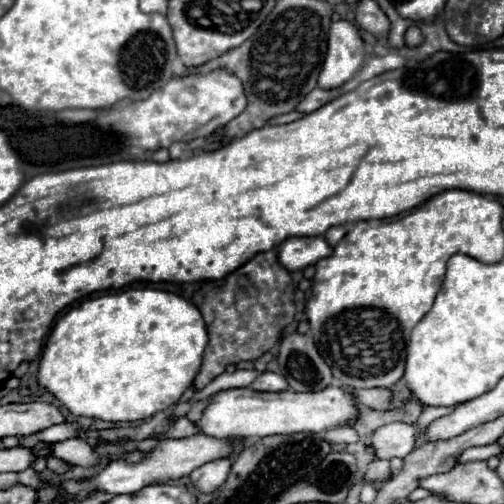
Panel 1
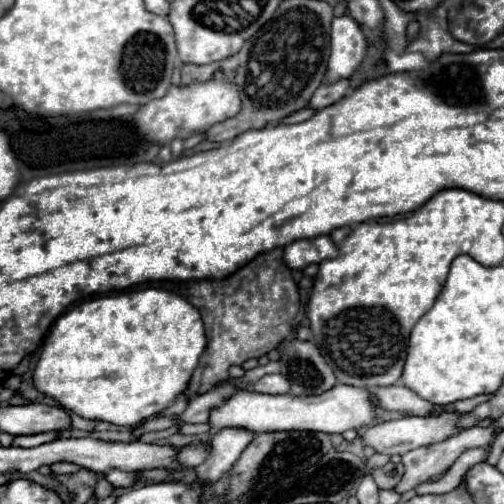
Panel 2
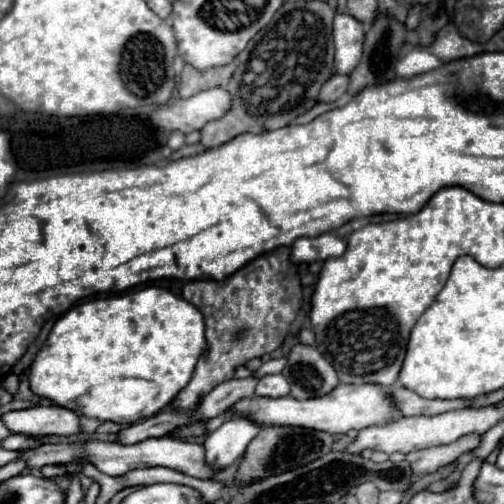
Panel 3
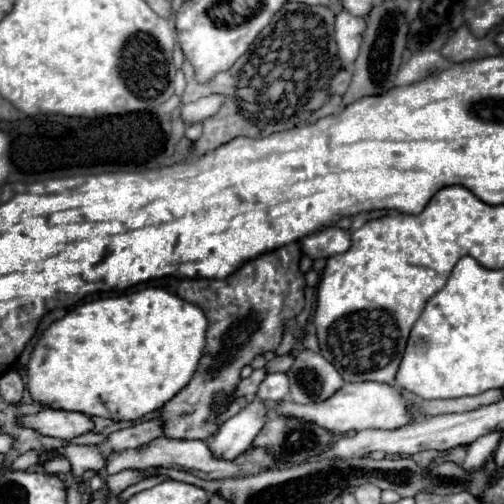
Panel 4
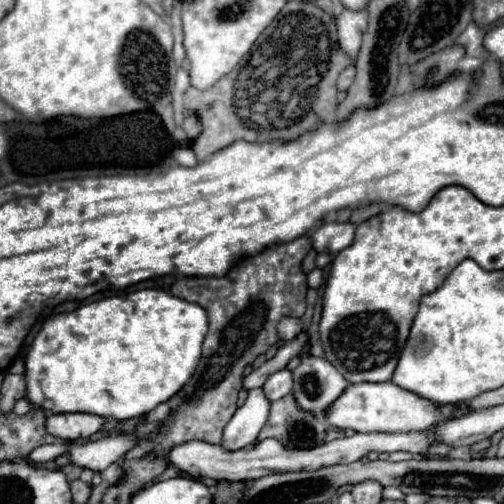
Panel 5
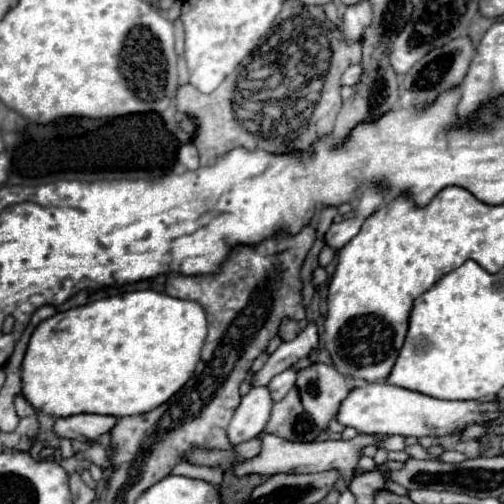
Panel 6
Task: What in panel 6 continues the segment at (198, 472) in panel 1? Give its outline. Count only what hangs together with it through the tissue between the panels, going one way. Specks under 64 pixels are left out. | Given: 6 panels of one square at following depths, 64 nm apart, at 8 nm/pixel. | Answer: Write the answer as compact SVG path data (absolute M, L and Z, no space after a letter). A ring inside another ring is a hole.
M254 386L242 398L240 406L234 412L232 422L228 424L228 440L232 446L258 438L270 418L272 398L268 396L268 388Z

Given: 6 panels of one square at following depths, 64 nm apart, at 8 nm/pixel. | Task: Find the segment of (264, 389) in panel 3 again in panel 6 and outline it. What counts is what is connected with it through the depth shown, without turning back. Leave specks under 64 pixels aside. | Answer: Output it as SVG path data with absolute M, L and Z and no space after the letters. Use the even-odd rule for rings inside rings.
M292 368L276 374L276 376L270 380L270 384L268 384L268 390L270 390L272 400L274 400L274 402L282 400L282 398L288 394L288 390L294 386L294 382L296 382L296 372L294 372Z

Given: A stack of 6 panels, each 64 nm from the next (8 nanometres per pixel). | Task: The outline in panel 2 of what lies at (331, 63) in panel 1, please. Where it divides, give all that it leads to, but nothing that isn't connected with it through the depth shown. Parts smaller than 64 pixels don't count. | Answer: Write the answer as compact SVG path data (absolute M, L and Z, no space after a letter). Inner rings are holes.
M350 16L332 20L330 32L330 58L326 68L326 82L350 78L362 64L366 54L366 38Z

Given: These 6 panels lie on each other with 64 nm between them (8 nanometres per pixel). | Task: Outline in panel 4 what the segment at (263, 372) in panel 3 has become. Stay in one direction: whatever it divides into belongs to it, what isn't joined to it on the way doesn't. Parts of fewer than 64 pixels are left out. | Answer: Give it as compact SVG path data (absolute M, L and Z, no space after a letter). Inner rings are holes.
M288 354L288 356L278 356L278 358L274 358L274 360L270 360L270 362L266 362L266 366L264 366L264 370L266 372L286 372L290 366L292 366L292 356Z

